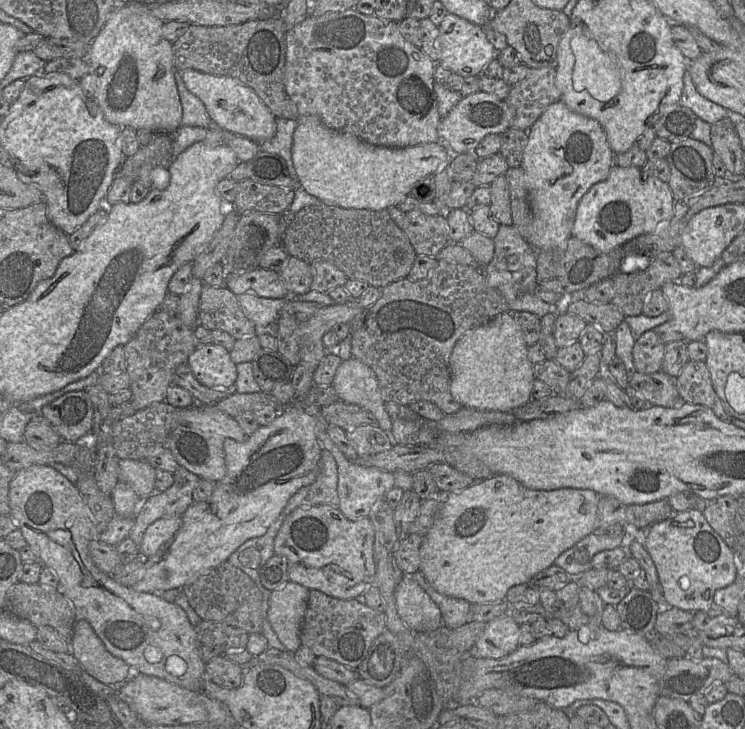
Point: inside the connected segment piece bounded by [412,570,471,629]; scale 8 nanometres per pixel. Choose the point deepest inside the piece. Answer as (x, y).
(454, 611)

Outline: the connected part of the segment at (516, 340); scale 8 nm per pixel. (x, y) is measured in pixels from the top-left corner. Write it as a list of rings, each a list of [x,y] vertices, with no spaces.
[[[510,311],[469,330],[456,342],[449,360],[450,391],[464,408],[511,412],[531,401],[534,380],[528,346]]]

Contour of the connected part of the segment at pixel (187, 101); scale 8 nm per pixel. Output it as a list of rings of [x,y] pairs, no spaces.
[[[175,71],[179,97],[183,109],[182,126],[203,127],[210,130],[222,130],[210,118],[204,103],[191,93],[181,76],[181,72]]]

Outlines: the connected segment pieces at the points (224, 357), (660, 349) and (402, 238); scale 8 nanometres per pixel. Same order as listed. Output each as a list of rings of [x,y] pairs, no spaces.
[[[210,343],[196,347],[189,355],[187,364],[202,385],[212,389],[235,388],[236,364],[223,346]]]
[[[654,330],[640,335],[633,346],[633,362],[637,372],[651,374],[662,370],[665,344]]]
[[[316,204],[299,210],[288,217],[288,226],[282,237],[282,246],[290,256],[307,263],[324,260],[332,263],[345,273],[348,279],[366,281],[370,286],[383,288],[392,282],[406,278],[417,256],[409,238],[391,219],[388,211],[350,209],[326,204]]]

